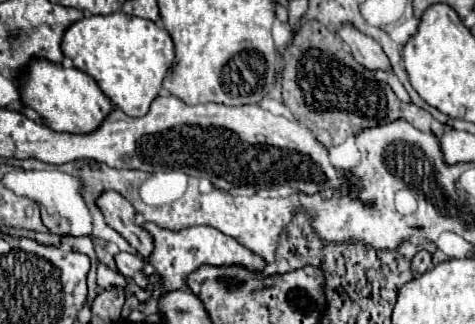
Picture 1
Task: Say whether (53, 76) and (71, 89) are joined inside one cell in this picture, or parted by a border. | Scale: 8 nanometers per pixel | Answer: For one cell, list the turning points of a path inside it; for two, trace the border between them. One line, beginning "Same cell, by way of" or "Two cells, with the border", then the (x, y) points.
Same cell, by way of (59, 88)

